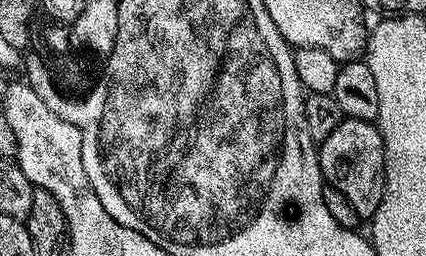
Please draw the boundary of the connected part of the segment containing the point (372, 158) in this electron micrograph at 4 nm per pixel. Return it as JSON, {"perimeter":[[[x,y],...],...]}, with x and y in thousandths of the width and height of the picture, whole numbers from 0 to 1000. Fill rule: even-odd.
{"perimeter":[[[810,457],[793,488],[793,504],[784,504],[784,520],[775,520],[775,535],[765,535],[765,551],[749,563],[746,668],[763,719],[791,730],[812,770],[812,785],[831,801],[847,859],[871,859],[883,836],[887,801],[897,801],[901,766],[901,539],[892,527],[890,492],[862,465]]]}

